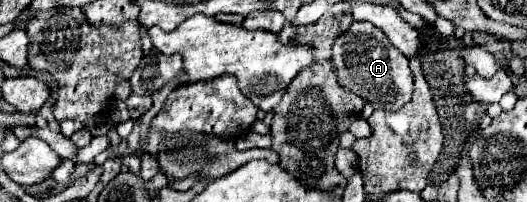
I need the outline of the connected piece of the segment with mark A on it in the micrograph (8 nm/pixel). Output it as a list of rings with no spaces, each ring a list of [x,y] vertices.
[[[353,22],[349,32],[341,34],[333,44],[333,62],[339,82],[351,92],[365,98],[373,108],[397,110],[411,100],[413,72],[409,60],[397,52],[389,38],[369,22]]]

